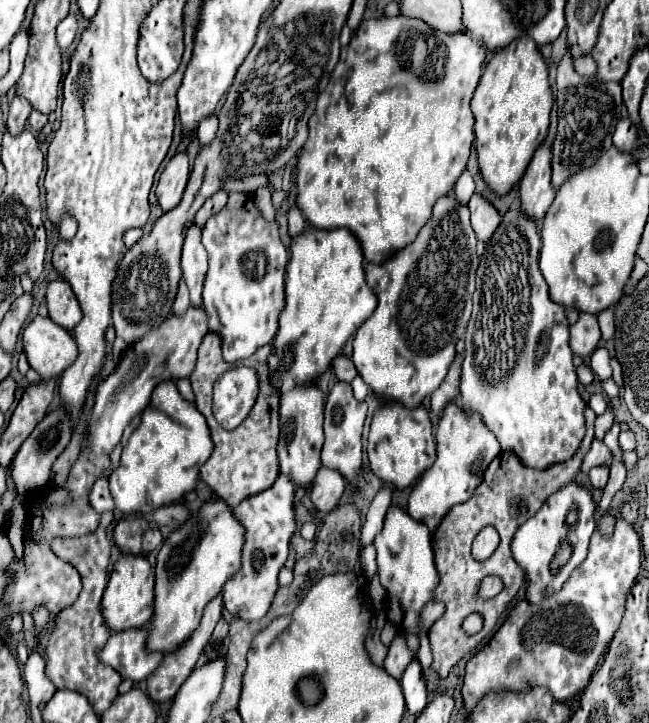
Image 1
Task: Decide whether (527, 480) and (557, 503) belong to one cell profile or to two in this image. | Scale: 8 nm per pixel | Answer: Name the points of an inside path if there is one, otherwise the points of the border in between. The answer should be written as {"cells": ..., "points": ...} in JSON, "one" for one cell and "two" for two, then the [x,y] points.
{"cells":"two","points":[[513,538],[516,530],[530,520],[530,518],[533,518],[554,492],[574,481]]}

